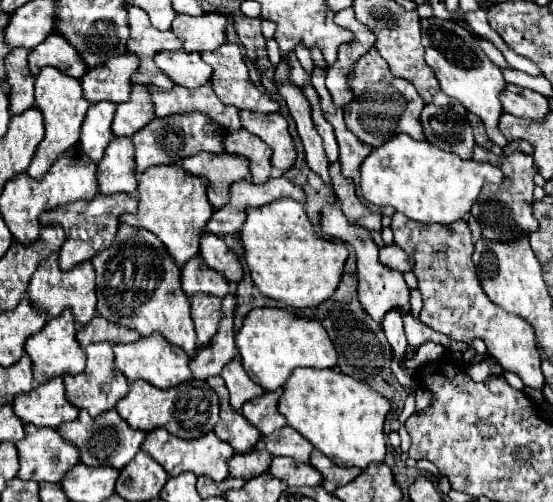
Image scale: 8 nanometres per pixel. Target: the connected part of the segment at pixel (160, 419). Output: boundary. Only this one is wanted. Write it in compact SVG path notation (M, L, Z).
M140 379L130 385L128 395L118 401L116 411L132 429L148 433L156 427L162 427L180 439L198 439L214 431L218 423L218 395L208 387L206 381L190 379L172 389L156 389Z

